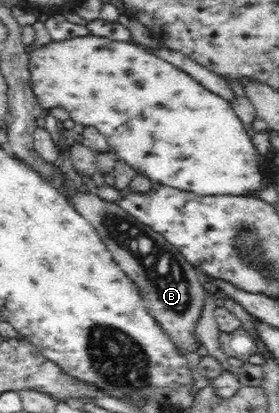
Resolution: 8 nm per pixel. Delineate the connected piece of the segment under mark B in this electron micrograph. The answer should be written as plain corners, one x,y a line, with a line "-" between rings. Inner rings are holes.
70,191
70,200
76,203
75,209
82,214
90,225
102,237
105,246
113,255
114,261
122,265
122,271
128,277
134,277
142,297
146,297
146,305
150,305
150,313
162,325
162,330
176,343
182,356
196,352
200,343
197,341
196,323
201,317
205,300
210,289
204,289
198,281
198,273
178,250
176,250
160,233
140,223
134,216
126,213
114,202
98,199
96,195

